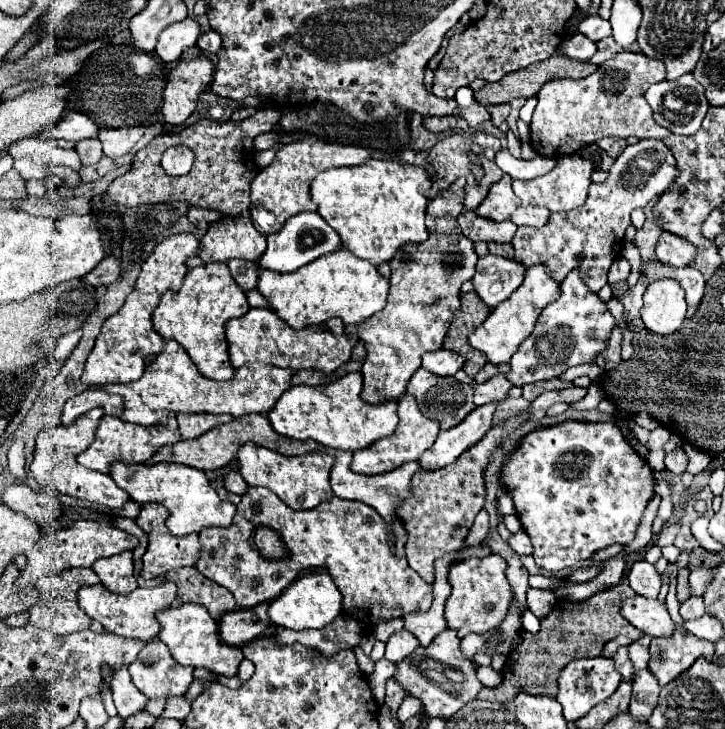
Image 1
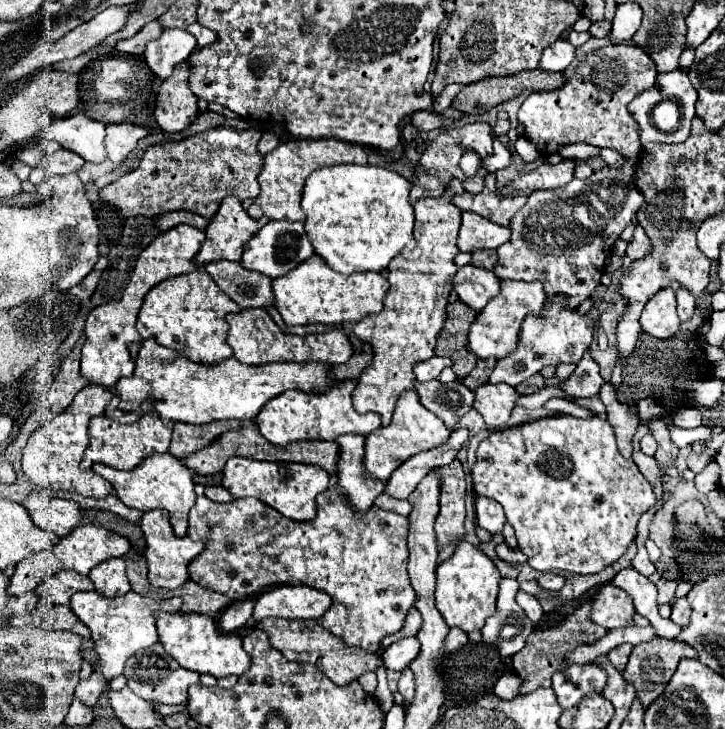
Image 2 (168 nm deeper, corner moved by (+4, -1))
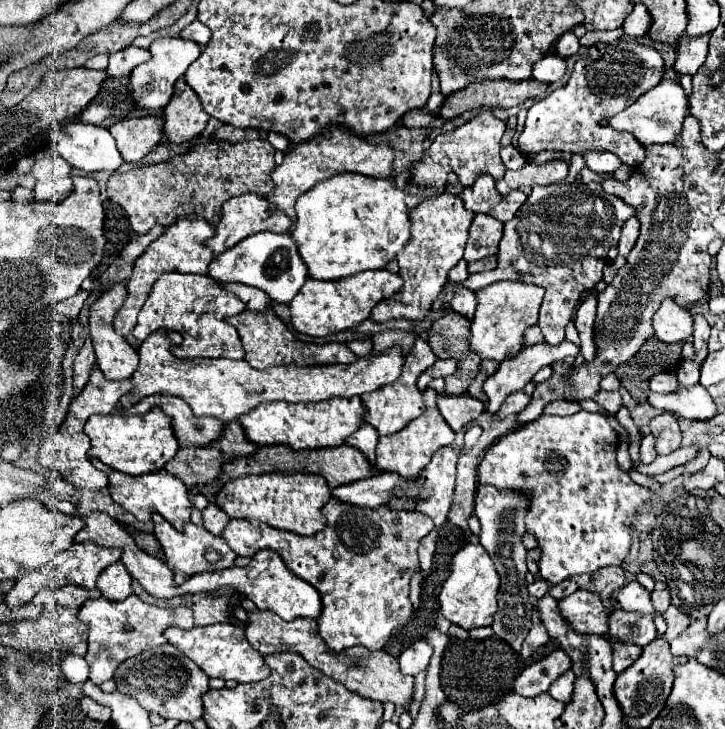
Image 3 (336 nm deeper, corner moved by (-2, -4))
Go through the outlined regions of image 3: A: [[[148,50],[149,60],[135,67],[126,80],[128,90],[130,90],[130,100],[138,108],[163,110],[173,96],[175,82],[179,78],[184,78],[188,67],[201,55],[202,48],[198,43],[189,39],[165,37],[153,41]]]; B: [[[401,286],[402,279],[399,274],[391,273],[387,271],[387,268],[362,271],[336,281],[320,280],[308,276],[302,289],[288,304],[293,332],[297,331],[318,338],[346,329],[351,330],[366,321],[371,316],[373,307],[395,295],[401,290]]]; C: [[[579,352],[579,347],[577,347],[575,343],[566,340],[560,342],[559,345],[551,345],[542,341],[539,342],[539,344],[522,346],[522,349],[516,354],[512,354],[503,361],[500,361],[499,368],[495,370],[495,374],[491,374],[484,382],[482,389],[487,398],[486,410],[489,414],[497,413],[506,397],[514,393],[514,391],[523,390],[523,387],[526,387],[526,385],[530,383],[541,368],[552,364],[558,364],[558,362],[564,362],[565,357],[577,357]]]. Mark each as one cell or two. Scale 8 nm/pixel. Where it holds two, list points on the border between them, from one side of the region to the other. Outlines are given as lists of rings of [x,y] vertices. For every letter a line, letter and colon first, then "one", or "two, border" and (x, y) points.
A: one
B: one
C: one

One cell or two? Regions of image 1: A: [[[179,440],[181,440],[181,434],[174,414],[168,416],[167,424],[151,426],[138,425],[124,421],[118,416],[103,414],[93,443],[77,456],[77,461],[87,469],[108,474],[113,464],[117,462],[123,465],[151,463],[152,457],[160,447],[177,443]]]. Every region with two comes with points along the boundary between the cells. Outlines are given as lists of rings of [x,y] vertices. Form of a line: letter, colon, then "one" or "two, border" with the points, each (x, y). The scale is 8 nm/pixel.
A: one

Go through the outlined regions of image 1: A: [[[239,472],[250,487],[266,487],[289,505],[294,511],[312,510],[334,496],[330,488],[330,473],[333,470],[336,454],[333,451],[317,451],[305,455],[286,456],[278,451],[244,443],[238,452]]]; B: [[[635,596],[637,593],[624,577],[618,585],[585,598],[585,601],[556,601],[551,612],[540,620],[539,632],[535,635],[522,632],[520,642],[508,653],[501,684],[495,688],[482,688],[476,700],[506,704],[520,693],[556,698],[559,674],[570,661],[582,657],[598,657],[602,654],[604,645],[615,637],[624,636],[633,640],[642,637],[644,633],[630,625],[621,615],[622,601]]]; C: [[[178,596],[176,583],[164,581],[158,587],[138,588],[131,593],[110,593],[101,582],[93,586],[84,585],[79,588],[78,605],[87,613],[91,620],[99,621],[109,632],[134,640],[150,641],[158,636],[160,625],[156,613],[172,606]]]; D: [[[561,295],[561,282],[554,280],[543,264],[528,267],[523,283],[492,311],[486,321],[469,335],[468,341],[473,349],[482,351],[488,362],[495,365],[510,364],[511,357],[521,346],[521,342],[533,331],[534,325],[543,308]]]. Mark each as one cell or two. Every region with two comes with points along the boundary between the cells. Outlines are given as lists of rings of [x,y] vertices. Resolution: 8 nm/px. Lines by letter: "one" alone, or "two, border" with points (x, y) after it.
A: one
B: one
C: one
D: one

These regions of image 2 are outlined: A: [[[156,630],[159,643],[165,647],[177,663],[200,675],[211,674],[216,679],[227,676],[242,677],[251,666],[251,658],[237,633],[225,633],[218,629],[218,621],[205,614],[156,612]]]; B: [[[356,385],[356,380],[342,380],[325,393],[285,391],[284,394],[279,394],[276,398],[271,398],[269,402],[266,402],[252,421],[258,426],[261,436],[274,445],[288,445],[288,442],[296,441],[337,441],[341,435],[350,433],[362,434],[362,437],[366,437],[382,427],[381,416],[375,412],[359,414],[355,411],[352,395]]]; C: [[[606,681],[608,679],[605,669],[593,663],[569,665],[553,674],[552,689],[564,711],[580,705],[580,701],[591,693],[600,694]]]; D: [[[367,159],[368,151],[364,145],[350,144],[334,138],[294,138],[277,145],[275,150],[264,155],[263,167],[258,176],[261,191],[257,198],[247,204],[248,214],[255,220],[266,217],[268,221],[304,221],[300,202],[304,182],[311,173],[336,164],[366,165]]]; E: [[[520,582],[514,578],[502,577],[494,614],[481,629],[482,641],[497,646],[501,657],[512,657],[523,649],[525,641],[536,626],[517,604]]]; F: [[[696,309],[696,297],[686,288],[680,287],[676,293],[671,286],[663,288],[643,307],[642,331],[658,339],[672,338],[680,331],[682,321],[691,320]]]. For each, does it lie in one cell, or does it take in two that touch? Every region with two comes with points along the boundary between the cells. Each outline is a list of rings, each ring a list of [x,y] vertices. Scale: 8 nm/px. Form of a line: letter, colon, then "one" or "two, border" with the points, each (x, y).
A: one
B: one
C: one
D: one
E: one
F: two, border (676, 293), (677, 315), (681, 321)

